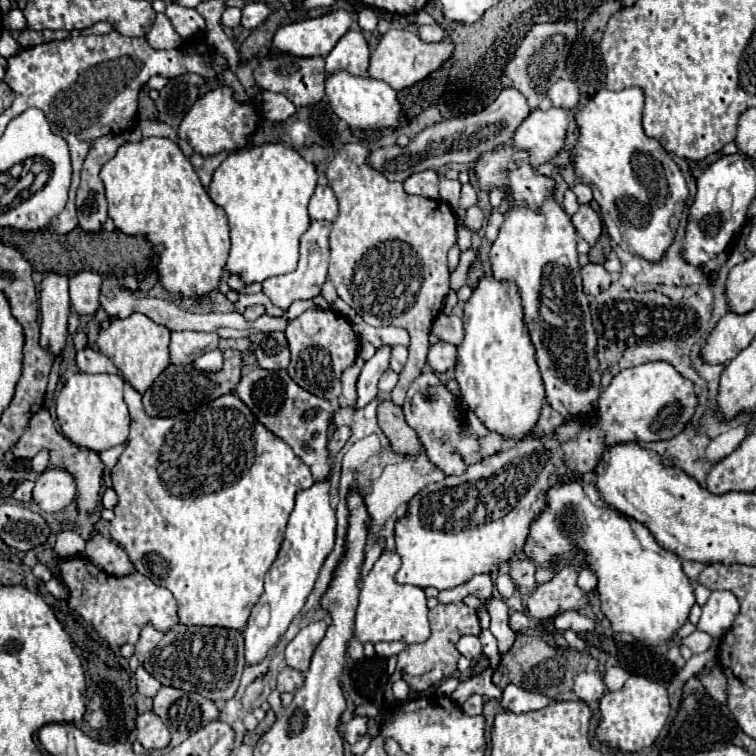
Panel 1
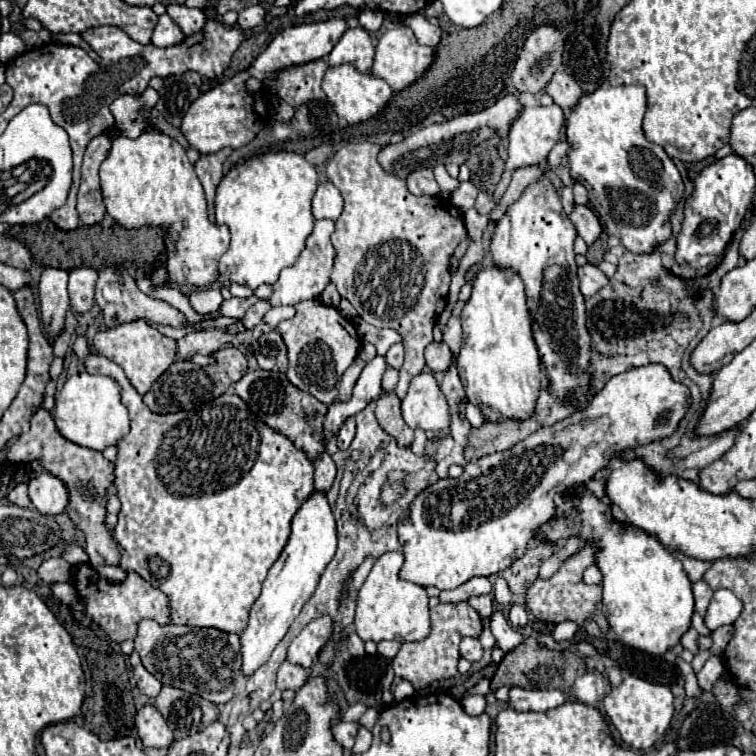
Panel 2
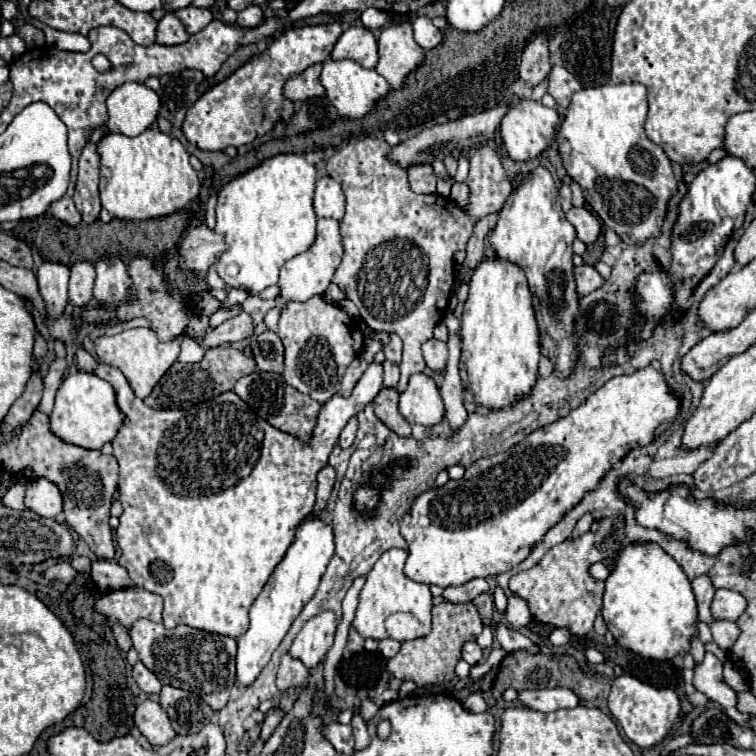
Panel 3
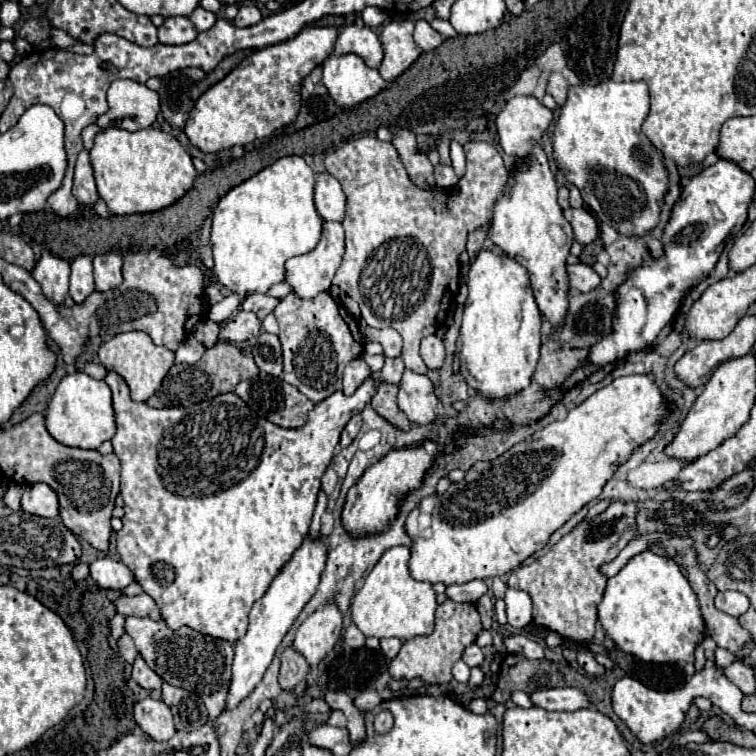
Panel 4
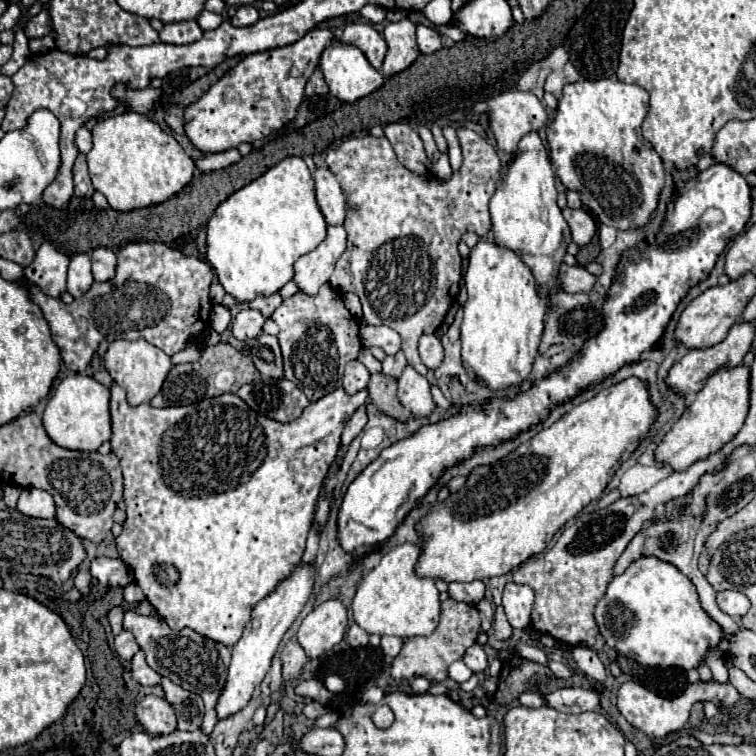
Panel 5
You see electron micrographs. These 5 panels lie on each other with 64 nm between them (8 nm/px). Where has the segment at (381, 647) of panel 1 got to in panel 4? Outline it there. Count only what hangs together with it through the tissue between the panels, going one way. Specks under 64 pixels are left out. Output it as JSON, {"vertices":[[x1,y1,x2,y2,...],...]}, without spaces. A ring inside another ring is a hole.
{"vertices":[[382,638,380,640,380,650,384,652,386,658,394,658,400,652,400,646,402,646,402,642,398,638]]}

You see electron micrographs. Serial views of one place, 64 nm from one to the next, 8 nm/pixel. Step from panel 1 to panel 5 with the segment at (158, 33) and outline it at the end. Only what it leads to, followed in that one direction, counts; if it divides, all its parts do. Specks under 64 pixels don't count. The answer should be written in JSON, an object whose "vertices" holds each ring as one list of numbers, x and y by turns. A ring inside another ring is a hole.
{"vertices":[[194,20,164,24,160,30,160,42,164,44,190,44,198,38,202,38,202,30]]}

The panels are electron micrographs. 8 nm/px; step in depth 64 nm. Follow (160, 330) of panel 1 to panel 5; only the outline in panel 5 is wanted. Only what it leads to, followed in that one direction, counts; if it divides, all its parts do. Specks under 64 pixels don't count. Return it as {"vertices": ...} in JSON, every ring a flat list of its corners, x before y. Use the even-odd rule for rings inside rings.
{"vertices":[[138,338,138,340,114,340,114,342,110,342,110,346,108,346,108,350,106,350,106,354,102,358,104,358,104,368,126,390,128,402,132,406,150,402,150,398,154,398,154,394,158,394,166,374,172,368,170,356,164,350,148,344,144,338]]}

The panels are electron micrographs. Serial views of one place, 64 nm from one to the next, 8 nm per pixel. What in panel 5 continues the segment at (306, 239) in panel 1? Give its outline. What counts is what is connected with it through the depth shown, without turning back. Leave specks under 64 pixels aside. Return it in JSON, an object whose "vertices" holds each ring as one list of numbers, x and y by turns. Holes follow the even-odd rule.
{"vertices":[[328,226,328,234,324,242,294,262,292,280,298,284,300,292,308,296,316,296,320,286,330,280,334,266,344,250,346,250,344,226]]}

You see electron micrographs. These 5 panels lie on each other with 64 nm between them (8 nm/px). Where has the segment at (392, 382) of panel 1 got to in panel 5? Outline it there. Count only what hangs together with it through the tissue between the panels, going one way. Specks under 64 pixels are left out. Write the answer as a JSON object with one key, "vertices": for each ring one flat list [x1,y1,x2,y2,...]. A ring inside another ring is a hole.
{"vertices":[[398,352,394,356,386,356,382,362,382,374,392,376,392,378,400,378,404,368,406,368,406,358,402,352]]}

